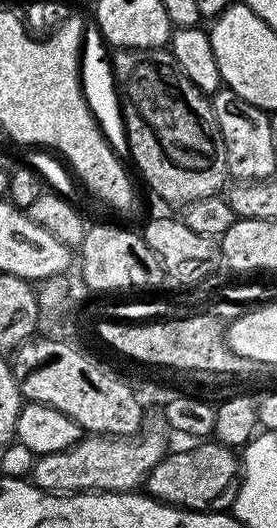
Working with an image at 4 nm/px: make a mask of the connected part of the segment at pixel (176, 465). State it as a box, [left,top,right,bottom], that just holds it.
[144,441,239,512]

